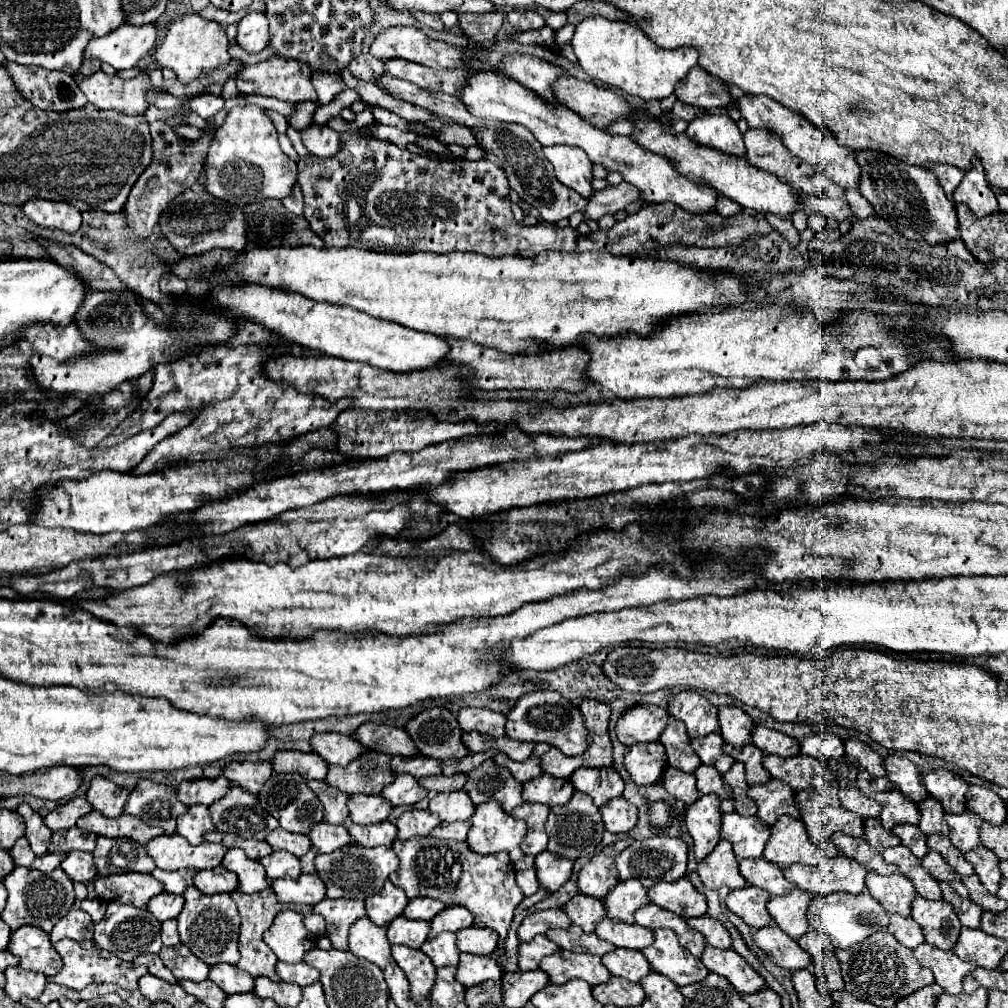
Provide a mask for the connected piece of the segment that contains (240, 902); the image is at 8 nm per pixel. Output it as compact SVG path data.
M270 887L260 891L260 893L252 893L252 895L236 891L236 893L232 893L232 899L234 899L234 903L238 907L238 913L240 913L240 919L242 919L242 923L240 923L240 939L238 939L240 961L238 961L236 967L240 967L242 971L248 971L254 979L256 977L268 977L272 981L280 981L280 977L274 971L274 967L278 963L278 957L264 943L264 933L270 929L276 913L280 913L284 907L276 901L276 895L274 895L274 891Z

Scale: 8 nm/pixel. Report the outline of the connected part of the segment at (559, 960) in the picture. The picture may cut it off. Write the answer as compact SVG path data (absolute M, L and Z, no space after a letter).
M556 951L550 957L540 961L540 969L548 973L550 983L566 983L570 979L584 979L588 985L600 985L610 979L608 969L604 969L600 957L590 953L574 953L574 951Z

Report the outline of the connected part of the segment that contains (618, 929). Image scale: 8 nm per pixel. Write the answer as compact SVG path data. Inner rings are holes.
M604 917L600 925L596 925L596 935L604 941L610 941L616 947L626 947L626 949L644 949L652 943L654 933L650 929L644 929L640 925L628 925L624 921L616 921L610 917Z

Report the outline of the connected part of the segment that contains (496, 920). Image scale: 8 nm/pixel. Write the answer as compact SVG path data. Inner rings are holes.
M414 837L392 843L392 851L400 859L400 869L390 875L390 881L404 889L408 899L414 897L432 897L442 901L446 907L464 905L474 915L476 927L492 927L498 931L498 955L502 955L506 933L512 925L514 911L524 899L520 887L514 879L514 865L510 863L508 853L478 855L472 853L462 841L446 841L434 837Z

